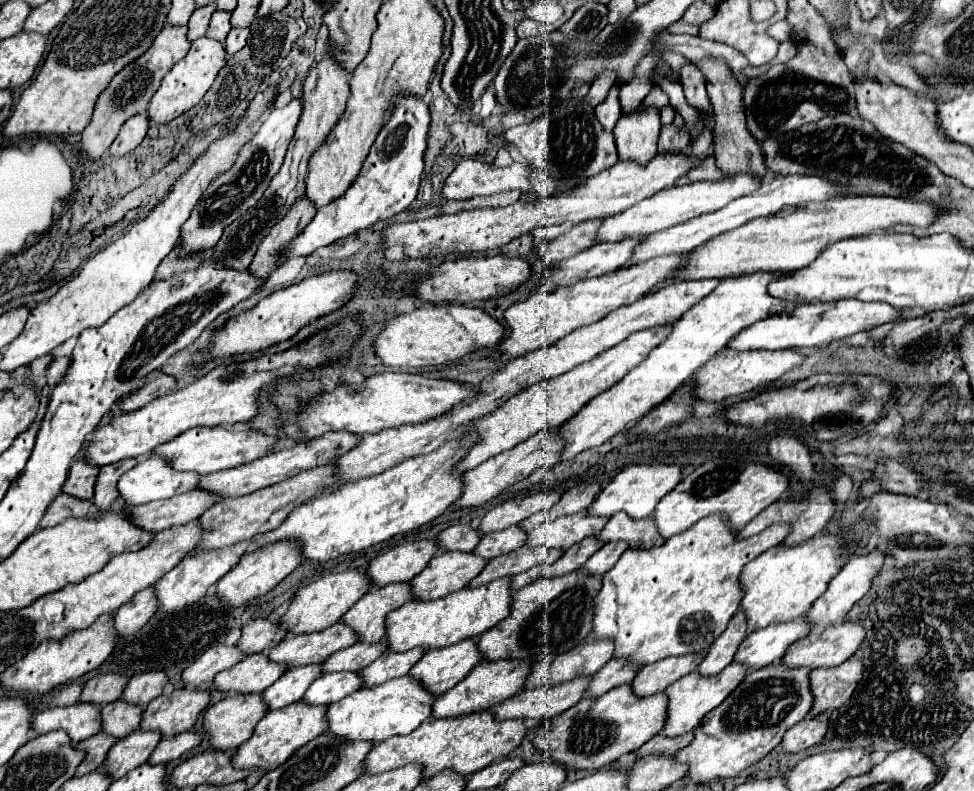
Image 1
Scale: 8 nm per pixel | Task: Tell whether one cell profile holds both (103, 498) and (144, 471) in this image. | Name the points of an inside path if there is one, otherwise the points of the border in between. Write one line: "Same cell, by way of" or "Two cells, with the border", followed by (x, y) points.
Two cells, with the border (120, 501), (120, 492), (117, 492), (117, 482), (124, 473), (130, 471), (139, 463), (139, 459)

